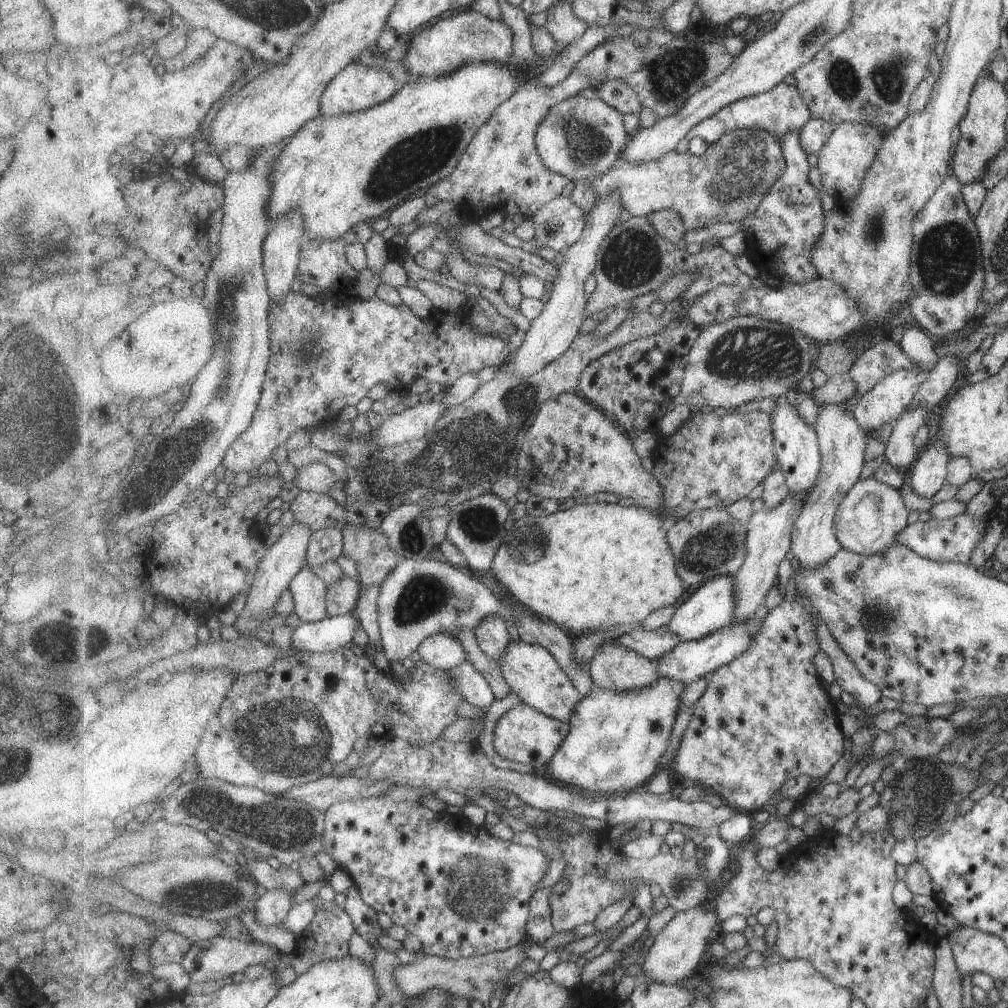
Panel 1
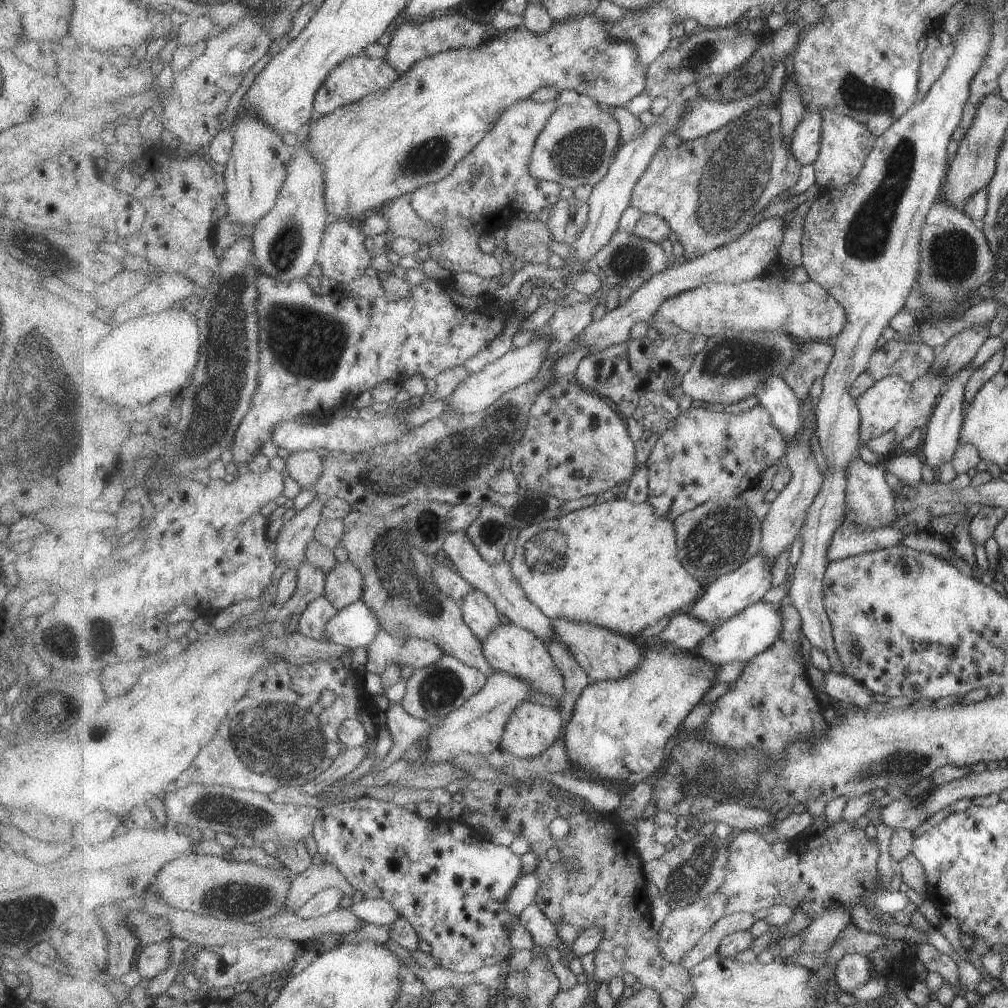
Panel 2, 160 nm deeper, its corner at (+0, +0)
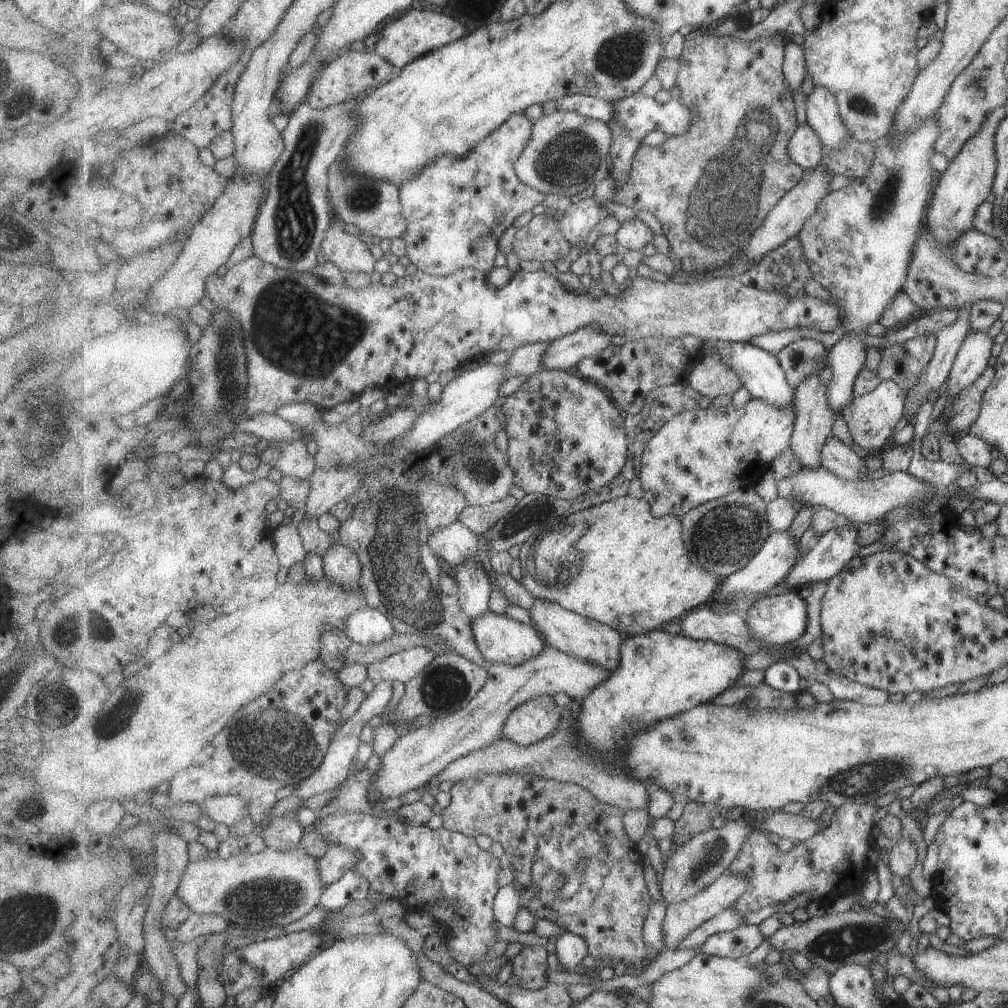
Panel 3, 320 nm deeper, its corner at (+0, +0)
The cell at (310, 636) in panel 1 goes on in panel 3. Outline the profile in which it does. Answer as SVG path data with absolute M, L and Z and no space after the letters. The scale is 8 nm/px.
M369 606L353 613L347 620L345 632L355 641L364 645L375 645L390 639L396 628L392 620L379 609Z

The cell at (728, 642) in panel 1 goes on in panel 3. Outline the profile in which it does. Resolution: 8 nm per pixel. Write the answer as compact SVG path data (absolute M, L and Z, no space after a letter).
M798 590L780 595L767 595L758 600L745 614L752 635L759 640L774 645L790 645L798 641L808 627L808 602L798 594Z

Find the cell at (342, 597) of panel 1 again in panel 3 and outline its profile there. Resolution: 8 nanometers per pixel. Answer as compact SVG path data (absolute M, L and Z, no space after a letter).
M335 543L324 554L326 577L346 589L359 587L362 564L359 555L344 544Z

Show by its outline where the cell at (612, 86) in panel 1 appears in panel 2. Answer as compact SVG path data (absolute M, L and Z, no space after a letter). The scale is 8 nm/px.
M595 12L581 13L576 17L557 21L548 30L542 33L533 32L525 26L514 28L504 33L497 32L497 35L490 38L490 41L483 43L475 48L463 47L451 49L442 53L434 54L433 57L424 58L422 61L415 62L406 73L401 73L400 77L395 80L393 85L389 85L386 89L379 89L374 93L349 103L344 107L334 110L325 116L316 117L305 129L304 136L307 138L308 145L312 157L320 162L325 169L325 198L326 207L330 212L333 220L348 221L352 216L359 216L361 212L378 212L386 202L393 201L394 198L409 196L414 190L424 187L425 185L439 182L443 178L448 177L451 172L458 166L458 162L462 161L482 140L487 133L495 126L495 123L502 117L510 106L515 103L527 100L543 87L551 87L553 90L574 90L581 97L591 97L601 105L609 107L625 107L629 105L630 100L638 97L646 90L646 82L648 79L646 67L640 59L639 49L629 40L615 39L612 35L613 26L602 21Z

